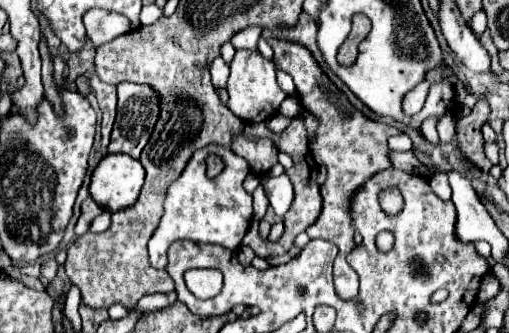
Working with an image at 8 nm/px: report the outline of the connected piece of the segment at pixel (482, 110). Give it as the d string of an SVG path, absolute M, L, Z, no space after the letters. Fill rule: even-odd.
M478 98L478 104L472 108L472 112L466 118L458 118L456 122L456 138L458 138L458 148L464 154L464 158L474 164L478 170L488 172L490 170L490 160L484 156L482 150L482 132L480 126L488 120L490 106L486 100Z

